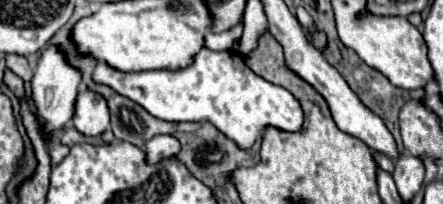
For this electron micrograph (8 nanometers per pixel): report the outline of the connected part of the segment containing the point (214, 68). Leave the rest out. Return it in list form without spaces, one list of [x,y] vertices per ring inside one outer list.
[[[203,48],[197,62],[183,70],[151,70],[151,72],[119,72],[107,62],[97,62],[93,80],[111,86],[121,96],[141,104],[149,114],[167,122],[201,122],[209,120],[239,148],[251,148],[265,126],[295,132],[303,124],[303,110],[295,96],[265,78],[257,76],[243,62],[243,56],[231,50],[215,52]]]

